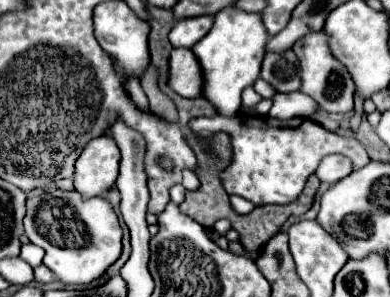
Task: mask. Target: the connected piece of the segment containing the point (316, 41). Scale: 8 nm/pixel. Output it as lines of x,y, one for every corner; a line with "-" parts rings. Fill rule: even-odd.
323,32
307,34
293,46
293,52
301,66
301,92
311,96
327,112
351,112
355,86
345,66
331,56
327,48
327,36

